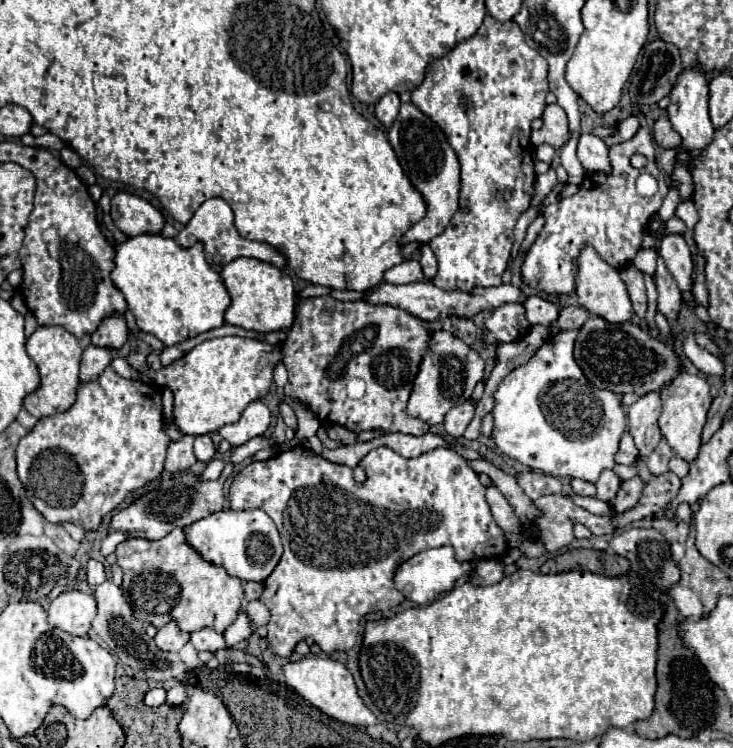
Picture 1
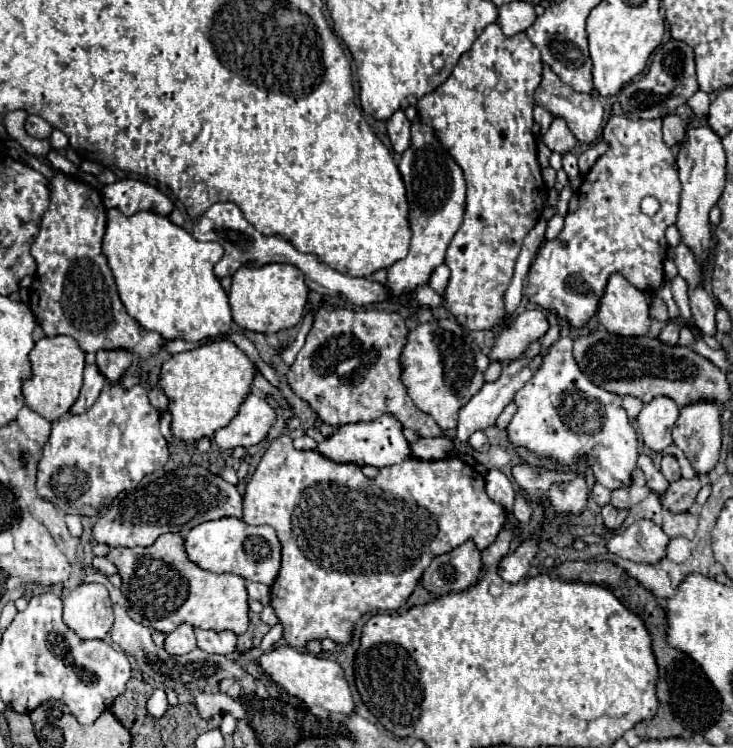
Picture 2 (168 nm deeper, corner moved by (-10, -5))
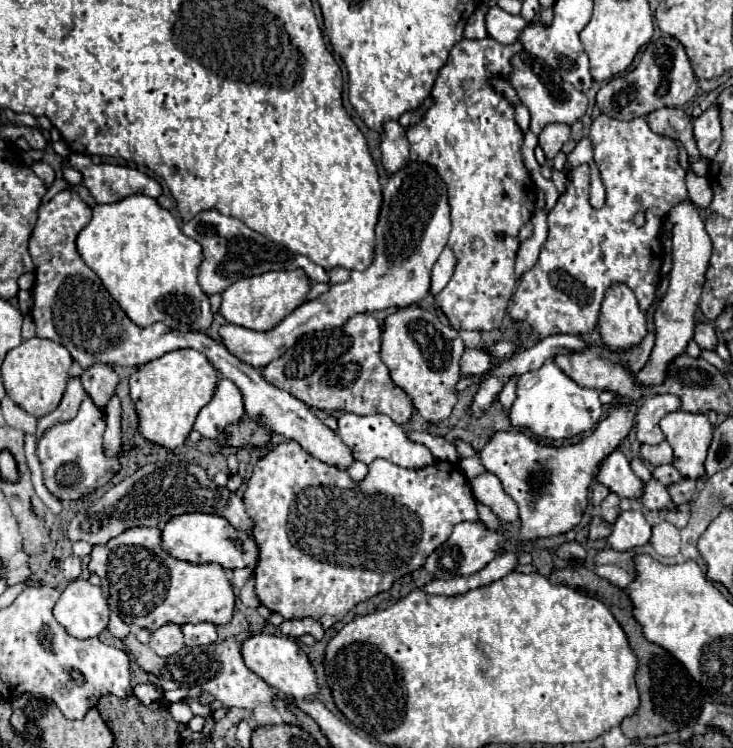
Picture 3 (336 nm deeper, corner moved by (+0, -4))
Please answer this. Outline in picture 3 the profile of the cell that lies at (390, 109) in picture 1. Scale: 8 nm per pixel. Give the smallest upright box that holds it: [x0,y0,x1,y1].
[381,38,537,330]

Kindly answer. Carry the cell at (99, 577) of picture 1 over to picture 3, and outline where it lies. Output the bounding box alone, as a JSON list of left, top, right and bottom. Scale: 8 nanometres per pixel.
[55,580,109,638]

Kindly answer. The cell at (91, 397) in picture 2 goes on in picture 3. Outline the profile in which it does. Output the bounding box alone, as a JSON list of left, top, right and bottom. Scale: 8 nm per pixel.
[37,378,85,438]

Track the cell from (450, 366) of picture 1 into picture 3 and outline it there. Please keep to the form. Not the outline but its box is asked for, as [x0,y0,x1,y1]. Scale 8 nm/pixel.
[381,306,465,420]

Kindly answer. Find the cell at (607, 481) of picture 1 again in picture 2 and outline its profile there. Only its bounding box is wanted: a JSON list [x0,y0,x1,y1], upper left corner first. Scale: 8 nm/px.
[611,487,629,509]

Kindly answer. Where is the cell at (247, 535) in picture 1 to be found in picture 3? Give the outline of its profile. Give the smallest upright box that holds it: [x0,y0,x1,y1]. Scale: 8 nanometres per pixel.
[161,512,259,568]

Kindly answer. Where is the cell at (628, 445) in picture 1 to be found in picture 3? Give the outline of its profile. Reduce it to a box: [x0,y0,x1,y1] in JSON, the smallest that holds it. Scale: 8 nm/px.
[641,478,677,512]

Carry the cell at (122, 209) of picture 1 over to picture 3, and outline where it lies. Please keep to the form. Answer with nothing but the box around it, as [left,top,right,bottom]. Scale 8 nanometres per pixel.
[69,154,161,204]

